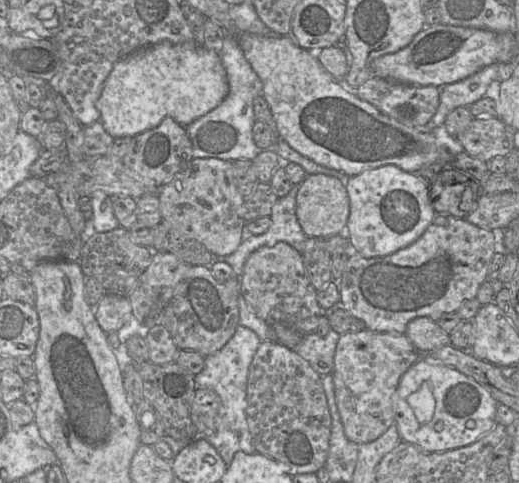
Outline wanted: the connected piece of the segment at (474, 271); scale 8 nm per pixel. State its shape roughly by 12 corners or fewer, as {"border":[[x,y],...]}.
{"border":[[436,214],[383,257],[350,251],[340,303],[405,334],[476,297],[503,230]]}

